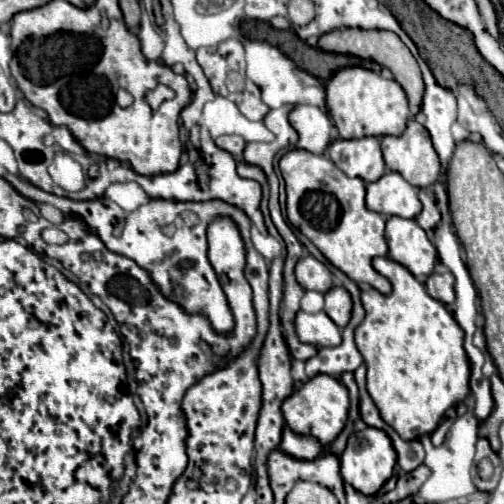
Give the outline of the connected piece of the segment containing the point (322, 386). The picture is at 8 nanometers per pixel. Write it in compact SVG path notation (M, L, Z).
M314 376L296 394L284 400L282 414L284 414L286 426L292 432L300 436L312 436L322 446L328 446L342 432L348 418L348 406L350 406L348 390L340 380L332 376Z

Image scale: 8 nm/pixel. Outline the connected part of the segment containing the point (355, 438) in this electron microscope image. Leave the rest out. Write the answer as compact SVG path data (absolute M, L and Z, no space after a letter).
M364 428L362 432L352 434L344 454L340 456L342 478L364 496L372 496L384 486L384 482L394 474L394 464L396 464L396 452L390 444L390 438L386 436L386 432L378 428Z

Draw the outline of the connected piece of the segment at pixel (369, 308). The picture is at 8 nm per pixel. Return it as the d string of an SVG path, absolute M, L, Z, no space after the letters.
M386 256L374 258L372 266L376 272L390 280L392 292L386 296L372 288L362 292L366 318L356 328L356 346L364 356L364 364L368 368L368 392L374 404L378 404L382 420L386 420L386 424L390 424L404 440L416 440L418 436L436 430L444 412L470 394L470 364L464 352L464 332L454 316L446 310L446 306L430 298L424 284L420 284L408 268Z

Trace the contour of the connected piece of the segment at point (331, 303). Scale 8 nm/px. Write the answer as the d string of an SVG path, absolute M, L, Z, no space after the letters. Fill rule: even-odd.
M332 288L324 296L326 296L324 312L334 320L334 324L338 328L344 328L348 324L348 320L350 320L350 312L352 312L350 294L344 288Z

